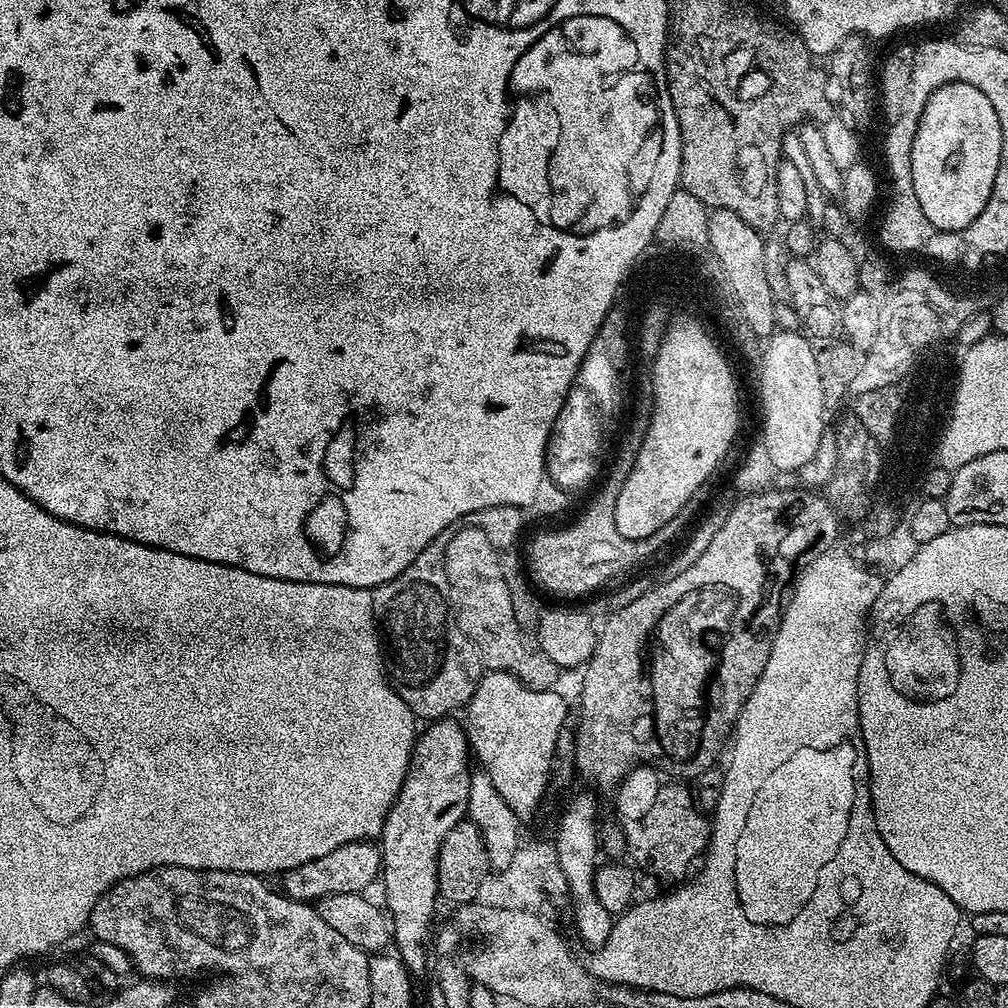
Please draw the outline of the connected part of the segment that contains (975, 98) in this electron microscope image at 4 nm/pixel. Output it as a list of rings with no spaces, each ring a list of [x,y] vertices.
[[[950,82],[930,94],[918,122],[916,137],[910,154],[910,179],[914,182],[914,194],[922,205],[922,214],[930,218],[937,232],[961,232],[978,214],[994,190],[994,174],[998,174],[998,162],[1002,158],[1002,126],[998,126],[998,114],[990,98],[966,82]]]

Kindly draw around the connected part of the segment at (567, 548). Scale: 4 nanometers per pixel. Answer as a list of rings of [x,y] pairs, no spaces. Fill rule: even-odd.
[[[647,413],[633,416],[620,445],[616,448],[616,457],[613,458],[612,465],[607,465],[599,481],[600,489],[589,498],[588,505],[577,514],[576,520],[570,521],[565,528],[548,528],[529,542],[527,571],[530,573],[531,583],[541,593],[549,592],[552,596],[584,596],[587,592],[595,593],[604,588],[603,584],[611,576],[616,576],[635,564],[653,559],[648,553],[648,544],[642,544],[640,540],[622,538],[614,522],[616,499],[622,490],[624,479],[630,474],[636,461],[644,432],[648,429],[648,417]]]

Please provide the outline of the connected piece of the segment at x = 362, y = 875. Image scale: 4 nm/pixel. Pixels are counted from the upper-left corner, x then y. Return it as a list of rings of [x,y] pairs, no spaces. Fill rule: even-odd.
[[[355,840],[349,844],[338,846],[338,850],[330,850],[314,862],[306,862],[302,866],[292,868],[283,873],[282,891],[291,900],[317,902],[324,896],[334,894],[350,894],[351,892],[367,893],[372,883],[377,883],[381,875],[380,849],[372,840]]]

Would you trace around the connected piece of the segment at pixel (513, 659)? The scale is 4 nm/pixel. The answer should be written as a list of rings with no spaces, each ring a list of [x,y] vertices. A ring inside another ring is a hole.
[[[457,527],[447,537],[444,544],[444,569],[448,579],[448,602],[452,605],[452,615],[456,618],[457,626],[463,630],[475,655],[476,652],[480,655],[485,669],[493,672],[508,672],[530,690],[546,692],[555,689],[557,687],[556,679],[562,676],[562,670],[540,649],[540,643],[536,637],[536,627],[540,625],[542,615],[541,609],[536,609],[537,593],[530,587],[525,573],[523,571],[520,573],[516,569],[516,564],[508,557],[507,551],[493,545],[490,538],[486,538],[486,534],[480,528],[467,527]]]

